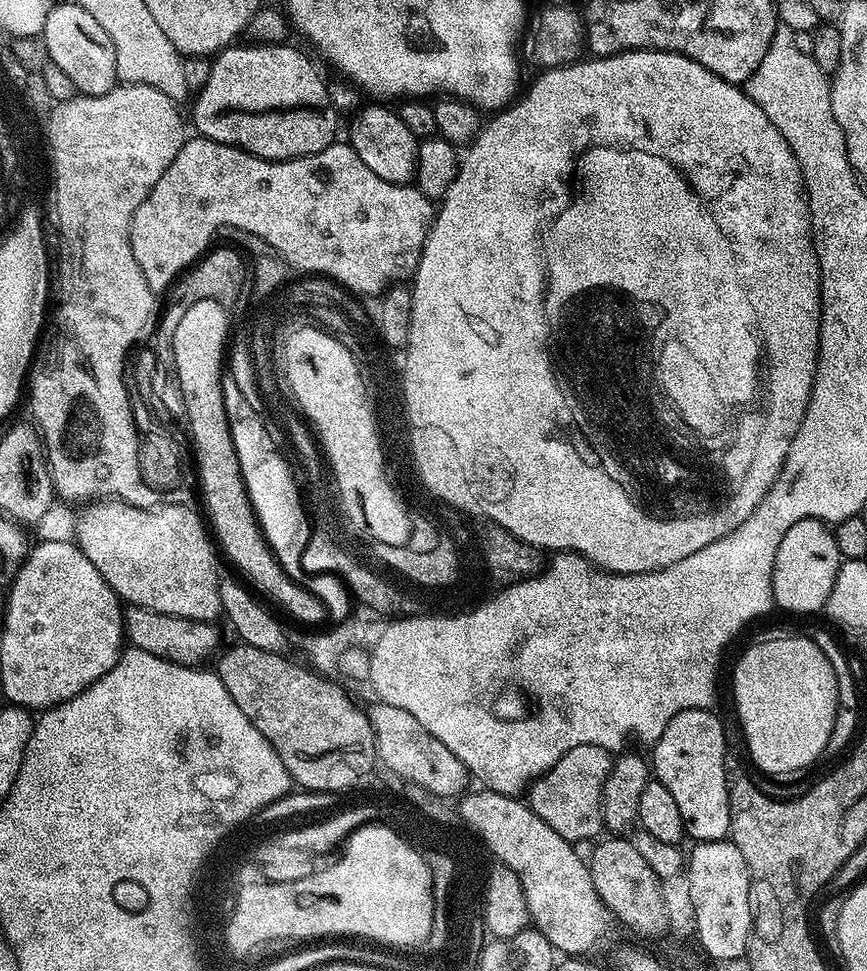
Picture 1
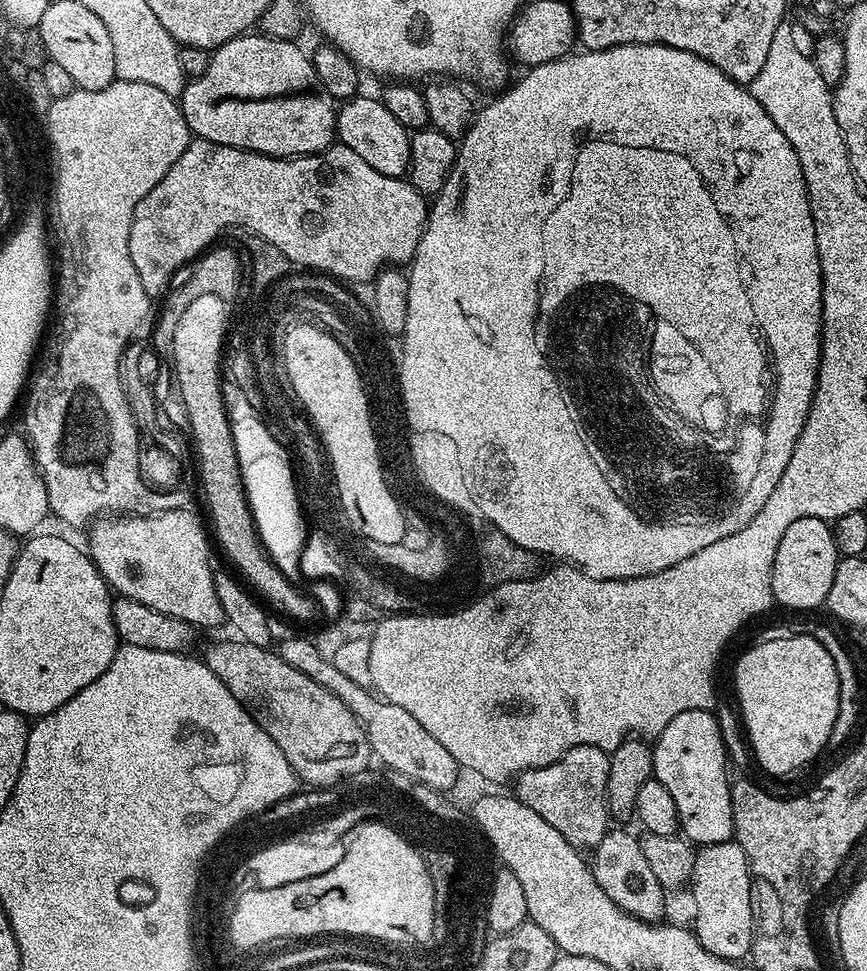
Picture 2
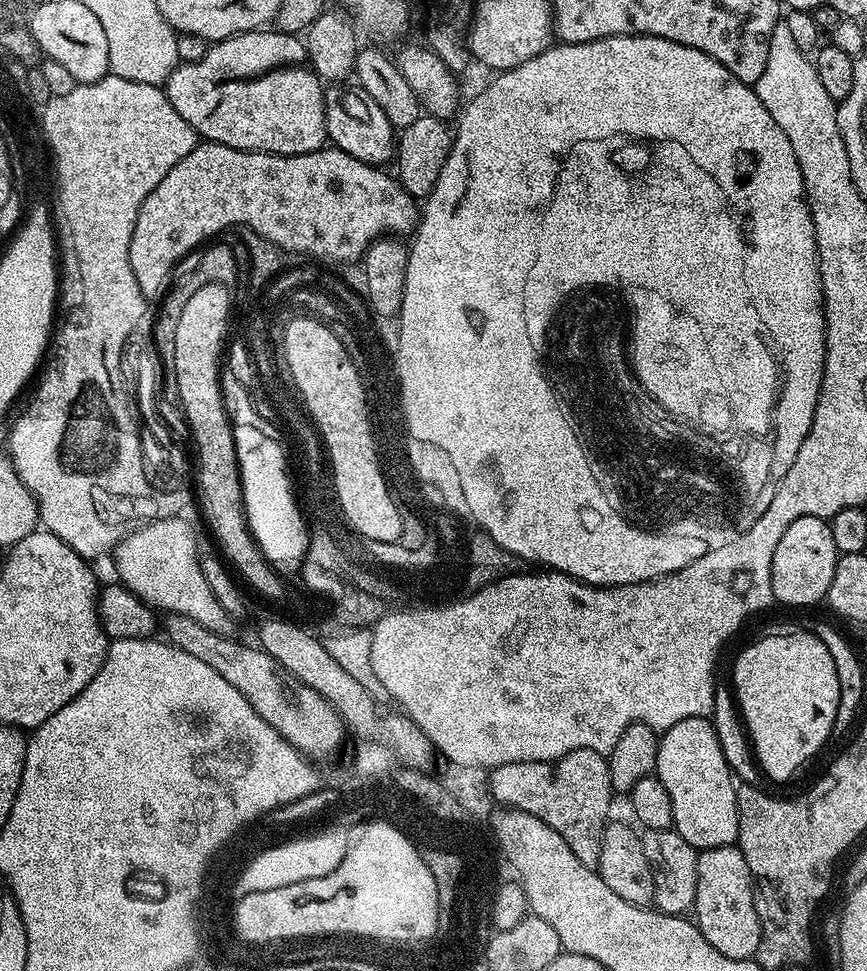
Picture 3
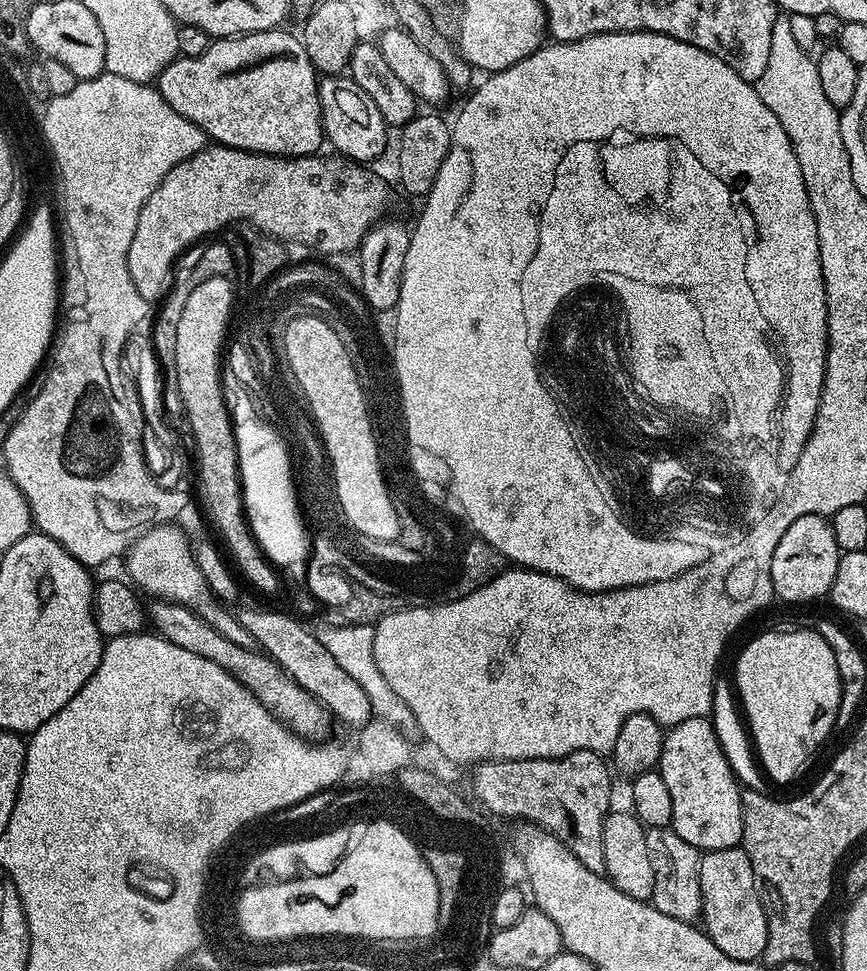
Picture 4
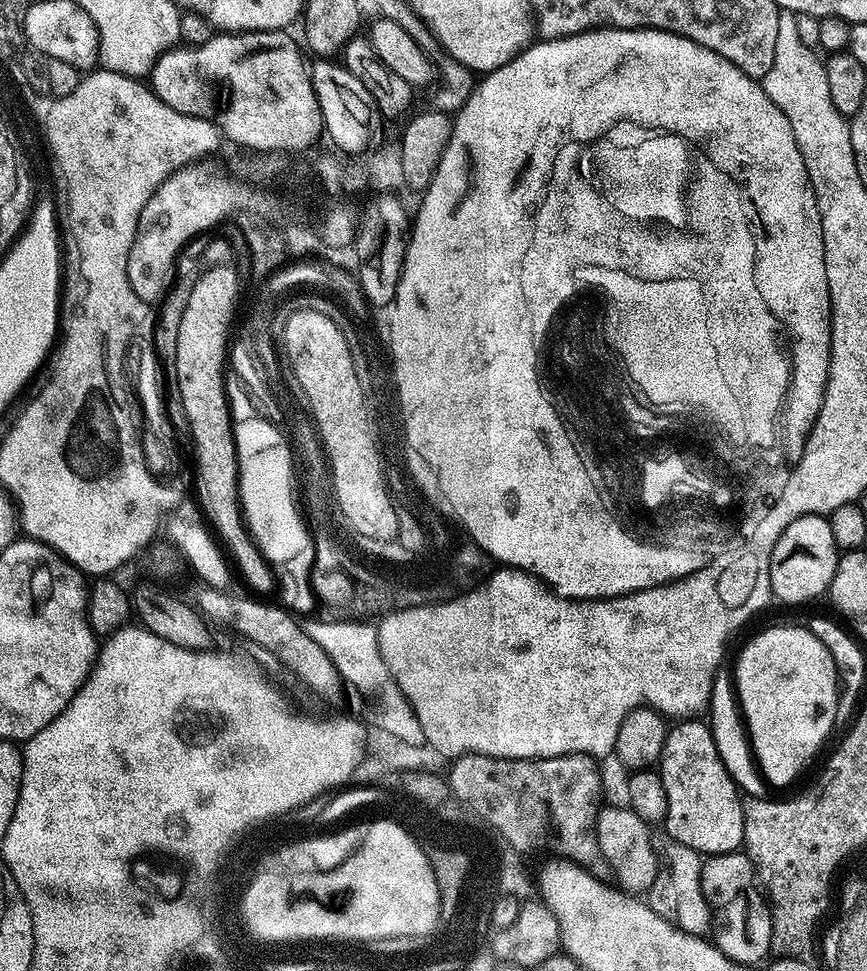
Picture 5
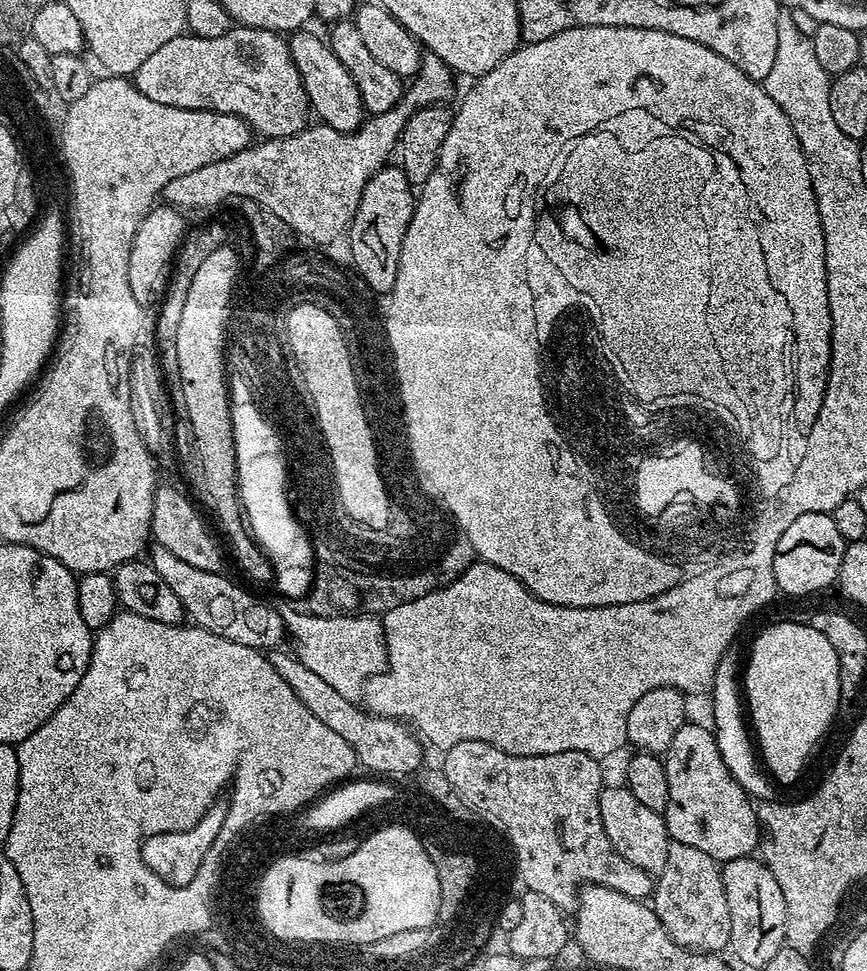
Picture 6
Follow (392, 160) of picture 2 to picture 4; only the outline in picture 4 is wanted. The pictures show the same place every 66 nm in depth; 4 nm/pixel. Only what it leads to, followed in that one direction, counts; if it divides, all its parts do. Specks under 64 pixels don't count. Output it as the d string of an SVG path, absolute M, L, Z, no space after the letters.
M325 75L319 81L320 107L324 109L324 135L327 143L337 148L341 157L353 162L376 160L384 152L384 143L390 135L382 114L378 114L378 106L370 102L370 94L366 94L352 80L351 75Z

